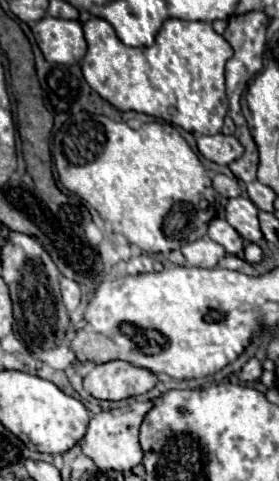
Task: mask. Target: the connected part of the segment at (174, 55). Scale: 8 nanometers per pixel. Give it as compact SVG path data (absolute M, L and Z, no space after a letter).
M103 18L83 24L87 54L81 70L87 84L117 110L135 110L161 118L195 136L219 134L227 114L225 62L233 56L231 46L207 22L169 18L163 22L152 46L125 46L113 26Z

